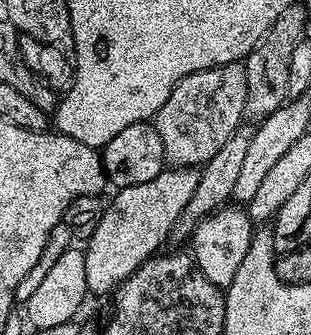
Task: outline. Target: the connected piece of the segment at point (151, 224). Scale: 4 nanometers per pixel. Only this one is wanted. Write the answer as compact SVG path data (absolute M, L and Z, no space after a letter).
M194 167L165 168L148 183L130 185L115 192L115 198L104 207L101 222L83 248L88 293L110 295L162 247L160 245L172 235L177 219L188 206L199 183L199 173Z

